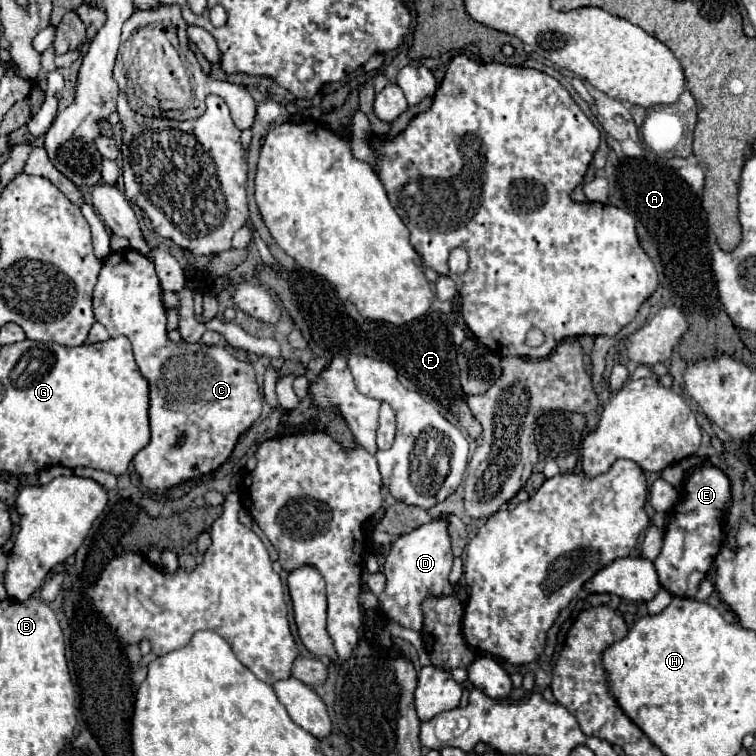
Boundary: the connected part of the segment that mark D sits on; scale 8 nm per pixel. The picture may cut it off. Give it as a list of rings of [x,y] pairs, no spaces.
[[[444,519],[432,521],[430,525],[422,525],[420,529],[414,529],[412,533],[398,537],[392,543],[392,549],[382,569],[382,573],[386,575],[386,589],[382,591],[382,595],[378,595],[380,607],[386,613],[386,617],[400,623],[406,629],[422,631],[424,599],[452,595],[452,585],[448,581],[452,561],[454,561],[454,555],[450,549],[450,539],[446,533]]]

